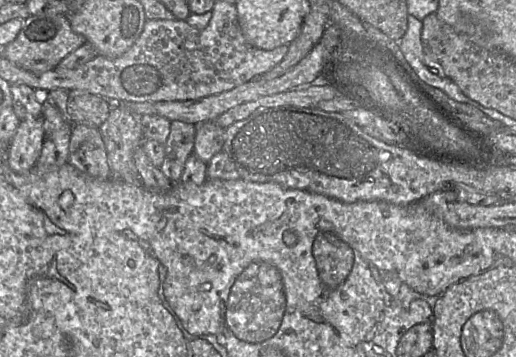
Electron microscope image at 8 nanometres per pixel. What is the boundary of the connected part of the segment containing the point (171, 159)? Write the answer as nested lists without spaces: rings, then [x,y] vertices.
[[[174,120],[165,143],[165,158],[160,167],[164,175],[173,183],[178,183],[188,157],[194,151],[196,126]]]

